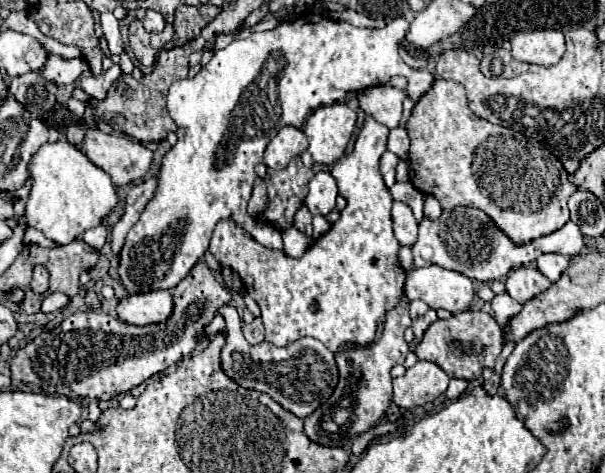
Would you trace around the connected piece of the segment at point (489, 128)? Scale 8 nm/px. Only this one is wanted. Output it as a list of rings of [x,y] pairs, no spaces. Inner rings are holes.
[[[435,79],[433,87],[415,103],[405,129],[411,139],[409,181],[421,193],[437,197],[443,209],[455,205],[481,207],[515,243],[529,243],[541,235],[549,235],[569,221],[567,199],[577,187],[569,181],[569,175],[565,175],[561,161],[535,139],[527,139],[523,133],[477,117],[467,105],[465,87],[461,83]]]

